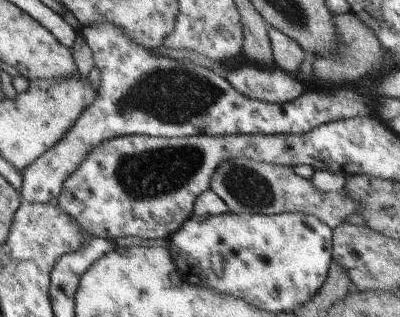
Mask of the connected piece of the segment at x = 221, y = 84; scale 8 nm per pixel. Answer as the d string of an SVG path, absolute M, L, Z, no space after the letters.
M113 24L83 25L81 34L93 51L95 65L101 68L101 81L97 87L98 98L85 108L84 113L80 115L65 137L23 171L21 195L23 201L29 201L29 203L57 204L66 180L90 154L90 151L93 151L93 148L101 142L115 136L145 134L172 138L199 134L302 134L337 120L377 118L377 101L345 85L343 87L329 86L323 89L311 86L292 102L272 104L237 93L236 88L228 80L205 67L148 53L147 48L129 38Z

